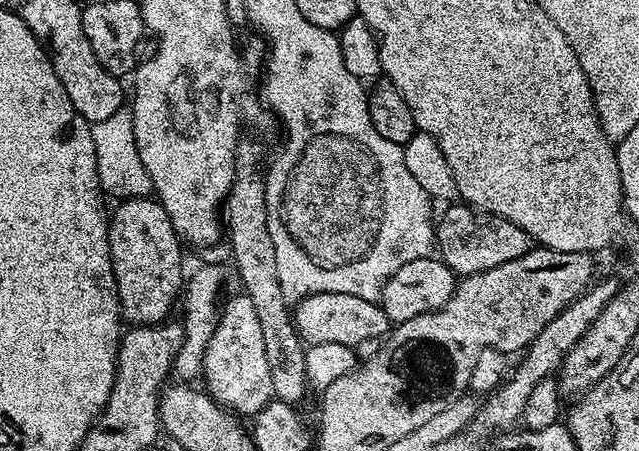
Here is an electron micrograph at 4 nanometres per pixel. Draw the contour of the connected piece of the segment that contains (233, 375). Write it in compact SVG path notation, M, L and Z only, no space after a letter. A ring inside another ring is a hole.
M246 295L238 296L222 302L212 338L205 347L201 381L207 384L206 392L220 405L239 415L254 415L272 400L269 363L265 363L265 343L257 323L257 310Z

